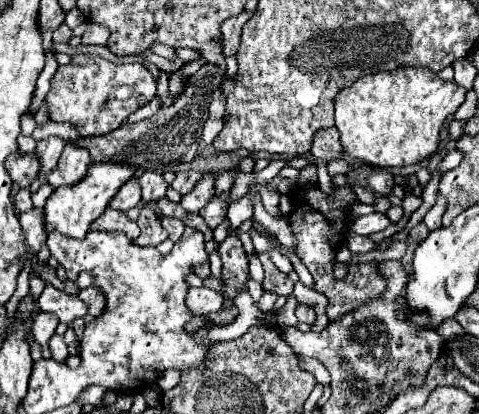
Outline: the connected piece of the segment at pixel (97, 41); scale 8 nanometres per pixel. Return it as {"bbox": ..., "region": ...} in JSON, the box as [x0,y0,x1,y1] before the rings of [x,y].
{"bbox":[81,23,109,45],"region":[[[87,23],[87,31],[81,37],[81,43],[83,45],[107,45],[107,39],[109,39],[107,27],[99,23]]]}

